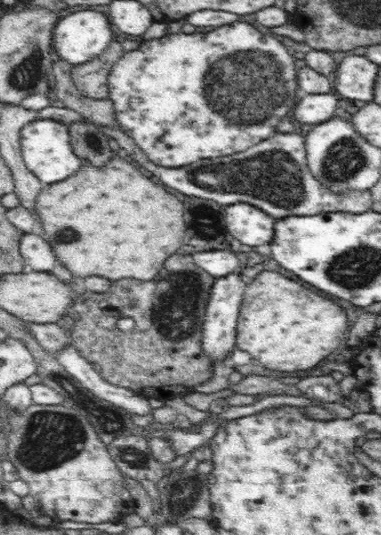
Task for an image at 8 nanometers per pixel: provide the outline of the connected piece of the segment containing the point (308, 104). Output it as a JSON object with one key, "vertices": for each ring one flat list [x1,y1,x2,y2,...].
{"vertices":[[301,94,295,104,293,115,303,124,319,124,335,116,337,98,327,94]]}

